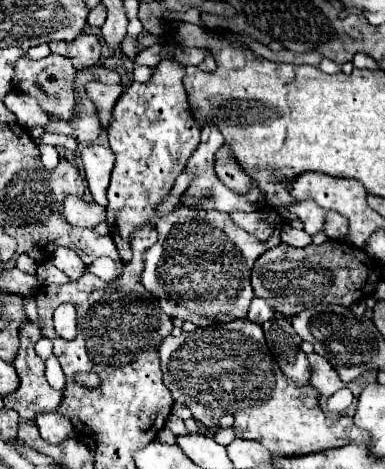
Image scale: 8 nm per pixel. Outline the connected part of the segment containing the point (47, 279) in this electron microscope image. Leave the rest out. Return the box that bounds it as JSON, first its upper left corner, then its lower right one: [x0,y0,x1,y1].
[38,263,68,285]

